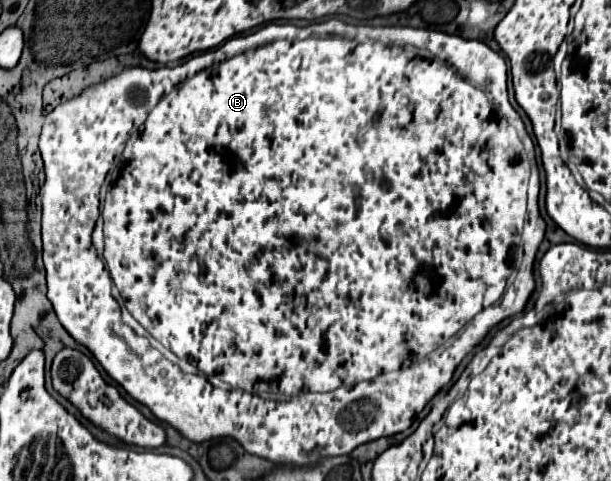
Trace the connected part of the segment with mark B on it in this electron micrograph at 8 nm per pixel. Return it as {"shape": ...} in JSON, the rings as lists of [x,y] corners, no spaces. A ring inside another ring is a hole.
{"shape":[[[331,17],[321,23],[311,23],[305,27],[299,27],[290,22],[271,22],[262,29],[258,29],[256,33],[234,37],[234,39],[226,41],[222,47],[216,47],[216,49],[204,51],[204,53],[196,53],[194,57],[190,57],[188,61],[184,61],[180,65],[162,67],[162,69],[154,69],[154,71],[140,69],[140,67],[124,69],[122,73],[118,73],[118,75],[114,75],[106,81],[84,87],[80,95],[60,103],[52,113],[48,113],[44,117],[44,127],[42,127],[42,135],[40,135],[40,153],[44,162],[44,169],[46,169],[45,182],[41,188],[41,236],[42,241],[44,241],[44,267],[46,267],[46,279],[48,279],[48,299],[54,307],[62,327],[74,337],[76,343],[90,349],[90,353],[98,359],[98,363],[104,367],[104,371],[118,385],[122,385],[124,391],[132,399],[146,405],[158,421],[168,423],[182,437],[186,437],[194,443],[204,443],[204,441],[218,439],[218,437],[232,437],[248,453],[258,455],[262,459],[268,459],[272,463],[312,465],[324,455],[328,455],[328,457],[348,455],[358,445],[364,445],[364,443],[380,439],[380,437],[390,437],[390,435],[402,433],[412,425],[414,417],[430,403],[430,399],[436,397],[440,393],[440,389],[444,389],[450,383],[456,367],[462,363],[462,359],[468,353],[472,353],[472,349],[476,345],[482,343],[482,339],[488,335],[488,331],[494,325],[498,325],[502,319],[524,311],[524,307],[526,307],[526,303],[528,303],[528,299],[530,299],[530,295],[536,287],[536,283],[534,283],[534,257],[536,257],[536,251],[538,251],[538,247],[544,239],[546,223],[540,217],[538,207],[539,170],[534,159],[532,159],[530,176],[530,163],[526,159],[526,155],[534,155],[534,143],[530,135],[526,133],[526,127],[524,127],[520,115],[514,111],[514,107],[508,101],[504,57],[500,57],[496,51],[492,51],[482,41],[468,41],[468,39],[462,39],[458,35],[448,35],[448,33],[442,33],[442,31],[428,31],[428,29],[414,29],[414,27],[364,27],[364,24],[347,23],[336,17]],[[208,147],[212,147],[212,155],[208,155],[208,159],[204,159],[204,151],[208,151]],[[526,189],[528,189],[528,220],[524,225],[524,219],[526,219]],[[470,193],[478,197],[476,203],[464,203],[466,201],[464,195],[470,195]],[[98,216],[102,216],[104,219],[105,245],[102,257],[99,257],[96,249],[92,247],[92,231],[94,231]],[[520,231],[522,231],[521,239],[524,252],[522,265],[518,269],[514,281],[510,285],[506,285],[508,277],[514,271],[512,269],[512,259],[514,259],[516,243],[520,239]]]}

